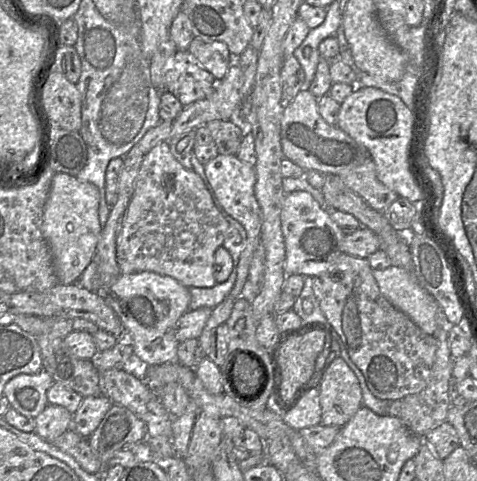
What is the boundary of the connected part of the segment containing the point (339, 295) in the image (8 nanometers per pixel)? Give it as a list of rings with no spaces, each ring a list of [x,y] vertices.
[[[340,254],[327,271],[313,277],[313,291],[330,328],[335,331],[351,360],[363,373],[366,384],[375,397],[395,401],[419,393],[426,387],[435,360],[436,339],[387,301],[379,290],[367,259]]]

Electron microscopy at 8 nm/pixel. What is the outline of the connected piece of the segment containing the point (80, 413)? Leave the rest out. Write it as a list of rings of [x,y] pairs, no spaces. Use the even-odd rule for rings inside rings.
[[[104,395],[83,398],[78,409],[72,414],[70,430],[82,437],[88,437],[113,405]]]

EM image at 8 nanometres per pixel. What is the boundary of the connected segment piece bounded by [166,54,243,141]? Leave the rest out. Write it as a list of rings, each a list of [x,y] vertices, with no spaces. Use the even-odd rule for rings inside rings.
[[[231,54],[230,66],[227,74],[213,90],[211,96],[183,107],[183,110],[173,120],[169,121],[169,126],[172,125],[173,130],[170,139],[166,139],[166,141],[171,140],[173,136],[179,132],[196,130],[213,120],[229,121],[232,117],[238,117],[238,108],[243,102],[243,97],[241,96],[242,86],[243,74],[239,67],[239,56]]]

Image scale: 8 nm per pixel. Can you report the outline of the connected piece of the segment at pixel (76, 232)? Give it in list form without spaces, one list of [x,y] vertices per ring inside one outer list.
[[[55,173],[44,205],[42,233],[47,241],[59,283],[76,283],[92,262],[102,230],[99,221],[99,189],[65,173]]]

